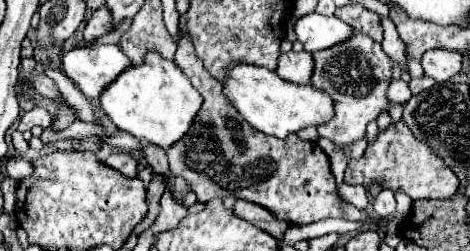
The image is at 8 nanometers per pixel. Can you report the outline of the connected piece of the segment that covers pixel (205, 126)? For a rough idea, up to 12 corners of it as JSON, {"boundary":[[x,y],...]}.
{"boundary":[[185,34],[175,64],[205,102],[167,150],[201,202],[235,196],[293,226],[367,222],[329,158],[247,126]]}

